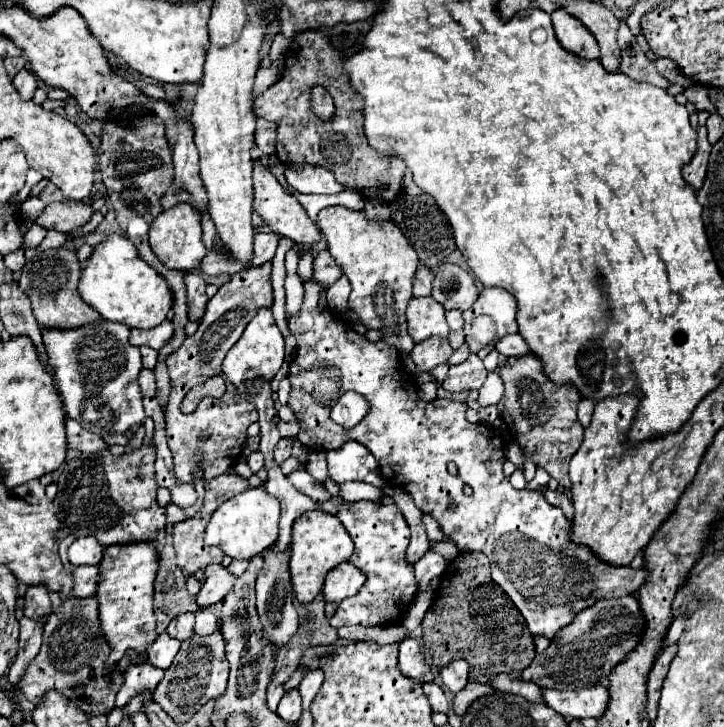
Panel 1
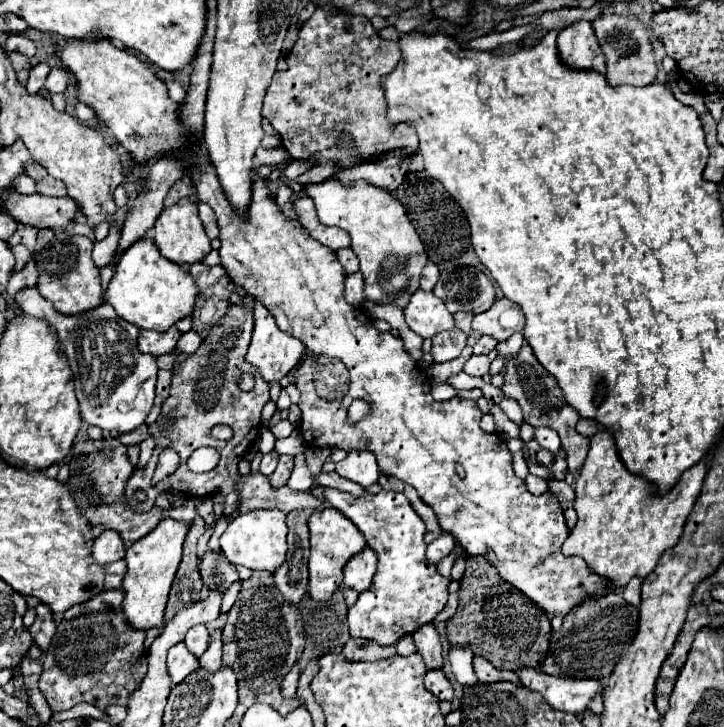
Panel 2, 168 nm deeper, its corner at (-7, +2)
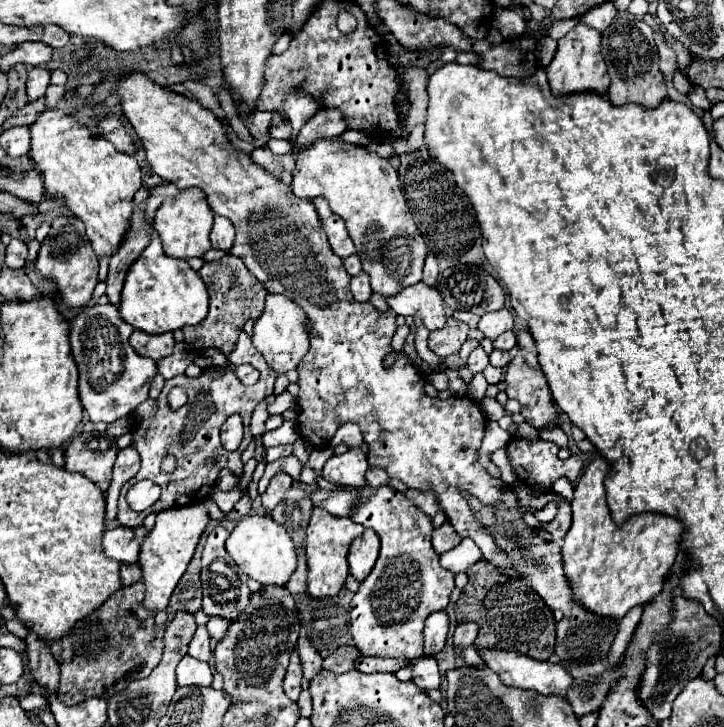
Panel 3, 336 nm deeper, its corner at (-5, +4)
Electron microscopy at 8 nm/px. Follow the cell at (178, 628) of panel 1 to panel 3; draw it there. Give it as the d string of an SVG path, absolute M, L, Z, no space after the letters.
M198 626L190 644L188 644L188 654L196 660L204 660L208 662L212 656L212 648L210 648L210 634L206 630L206 626Z

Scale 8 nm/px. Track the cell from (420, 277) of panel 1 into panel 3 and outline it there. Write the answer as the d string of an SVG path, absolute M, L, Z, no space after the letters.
M434 254L426 256L426 264L424 264L424 276L422 282L428 286L434 286L438 280L438 260L434 258Z

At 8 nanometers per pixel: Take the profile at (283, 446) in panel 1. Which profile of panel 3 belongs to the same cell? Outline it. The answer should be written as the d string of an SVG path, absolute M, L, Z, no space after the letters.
M284 472L276 474L276 476L270 480L266 492L262 494L262 504L264 504L264 508L266 508L268 512L272 512L272 508L274 508L278 502L282 502L284 492L286 492L290 486L292 486L292 478L290 478L288 474L284 474Z

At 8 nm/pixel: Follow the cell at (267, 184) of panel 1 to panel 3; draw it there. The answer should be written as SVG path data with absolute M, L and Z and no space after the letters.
M312 198L312 204L316 206L318 218L320 218L320 226L328 236L328 242L332 246L332 250L340 256L346 258L350 254L354 254L354 242L346 230L346 224L340 216L334 216L334 212L330 212L326 200L322 198Z

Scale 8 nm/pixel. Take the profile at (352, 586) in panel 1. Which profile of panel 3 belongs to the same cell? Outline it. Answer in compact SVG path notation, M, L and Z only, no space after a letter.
M364 530L364 534L352 542L348 552L348 566L350 574L358 582L362 582L374 568L378 552L380 552L380 540L374 530Z

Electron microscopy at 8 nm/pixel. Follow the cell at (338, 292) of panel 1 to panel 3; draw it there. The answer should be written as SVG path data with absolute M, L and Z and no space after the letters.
M360 272L358 276L354 276L350 280L350 290L352 290L352 296L354 300L358 302L368 302L370 294L372 294L372 288L370 288L370 276L366 272Z

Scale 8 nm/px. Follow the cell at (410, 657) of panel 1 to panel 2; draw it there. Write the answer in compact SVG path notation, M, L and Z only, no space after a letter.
M426 624L420 630L416 630L416 634L412 638L414 638L414 642L418 646L418 654L424 658L426 666L432 670L442 668L442 640L440 640L436 626Z

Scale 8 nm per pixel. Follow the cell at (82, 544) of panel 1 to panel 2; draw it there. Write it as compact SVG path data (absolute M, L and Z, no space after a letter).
M106 530L94 540L92 556L98 564L108 566L116 560L122 560L124 550L126 550L126 542L120 538L120 534L116 534L116 530Z

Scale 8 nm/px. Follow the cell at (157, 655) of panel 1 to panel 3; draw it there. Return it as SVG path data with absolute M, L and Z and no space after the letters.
M184 656L176 668L178 686L210 686L212 670L208 662L198 662L192 656Z

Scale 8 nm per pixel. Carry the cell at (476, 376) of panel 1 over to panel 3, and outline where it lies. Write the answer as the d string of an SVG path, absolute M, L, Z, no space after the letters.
M478 346L476 350L472 350L472 352L470 352L470 356L468 356L468 364L466 364L466 366L470 368L470 372L472 372L472 374L482 372L482 370L488 366L488 354Z

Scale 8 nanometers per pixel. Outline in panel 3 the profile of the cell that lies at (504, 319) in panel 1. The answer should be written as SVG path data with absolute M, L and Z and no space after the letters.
M502 308L502 310L496 310L496 312L484 314L480 318L480 322L478 322L478 328L484 332L486 338L494 340L502 332L514 328L514 318L512 318L512 314L510 314L508 308Z

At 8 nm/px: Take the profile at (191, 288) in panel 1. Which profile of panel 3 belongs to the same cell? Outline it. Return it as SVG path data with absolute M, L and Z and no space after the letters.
M228 254L224 258L220 258L218 262L206 262L200 268L200 278L204 280L208 294L210 294L210 310L208 310L208 316L204 318L204 322L182 328L184 336L186 336L186 344L192 350L218 348L226 354L234 346L234 340L244 326L244 320L254 318L254 316L258 316L258 312L262 312L266 290L262 288L262 284L258 284L258 280L254 280L254 276L250 276L250 272L242 264L242 260L228 256Z

